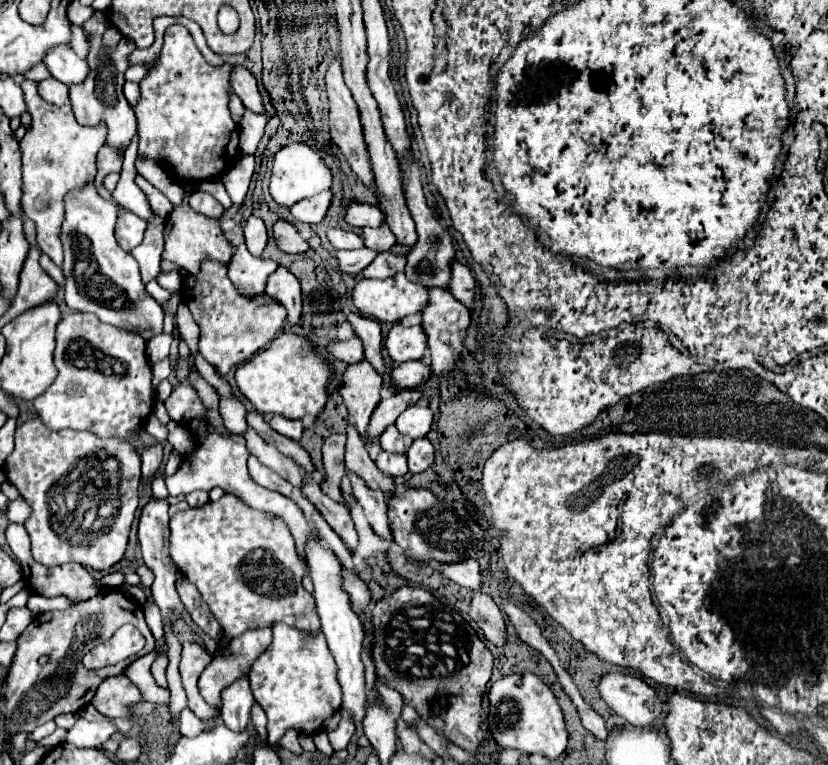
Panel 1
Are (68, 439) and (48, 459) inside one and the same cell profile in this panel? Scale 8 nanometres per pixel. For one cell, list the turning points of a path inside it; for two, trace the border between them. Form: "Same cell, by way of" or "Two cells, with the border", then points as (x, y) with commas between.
Same cell, by way of (57, 449)

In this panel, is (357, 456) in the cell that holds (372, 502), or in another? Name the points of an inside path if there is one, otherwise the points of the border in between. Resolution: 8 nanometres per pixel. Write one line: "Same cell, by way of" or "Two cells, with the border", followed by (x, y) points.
Two cells, with the border (348, 473), (356, 474), (366, 483), (368, 488), (379, 490), (388, 496)

